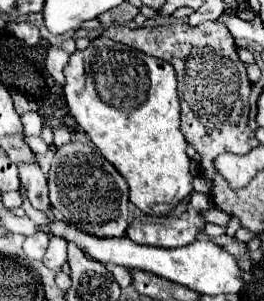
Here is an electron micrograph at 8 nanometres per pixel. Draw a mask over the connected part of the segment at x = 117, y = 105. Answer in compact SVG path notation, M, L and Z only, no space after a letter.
M100 36L94 38L88 48L70 54L64 76L64 98L70 116L90 136L102 156L106 156L108 162L114 164L116 170L126 178L130 186L130 202L148 216L168 214L192 192L194 182L190 172L190 158L186 154L188 144L180 130L180 98L176 92L174 68L160 58L152 58L140 50Z

